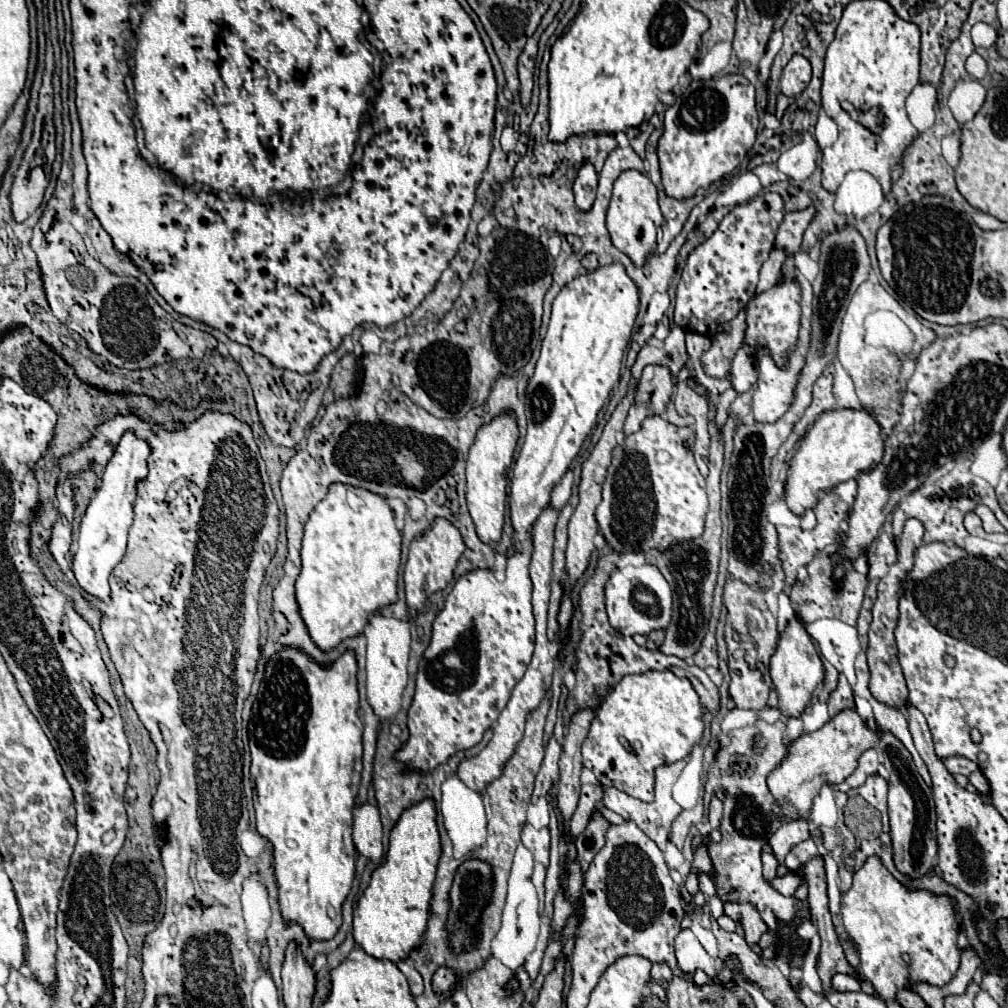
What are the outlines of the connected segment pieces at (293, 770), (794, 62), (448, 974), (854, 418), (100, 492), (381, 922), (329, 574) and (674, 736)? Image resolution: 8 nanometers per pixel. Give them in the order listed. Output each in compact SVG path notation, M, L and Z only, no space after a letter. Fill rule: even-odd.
M281 646L277 650L277 656L267 658L265 662L265 676L259 686L259 694L253 702L251 710L251 720L249 720L249 748L251 748L251 780L255 782L255 792L257 792L257 802L255 812L257 812L257 830L261 836L273 842L273 854L275 854L275 876L279 884L279 904L283 918L287 922L297 922L305 928L305 932L311 938L317 940L327 940L333 938L337 928L341 926L341 904L345 896L351 890L353 876L355 876L355 858L357 850L353 844L353 806L357 798L357 788L361 780L361 734L363 734L363 722L359 718L359 694L357 694L357 660L353 652L343 652L333 664L319 664L315 660L309 660L301 648L289 648Z
M795 54L787 62L787 66L783 68L779 86L781 86L781 92L785 96L799 96L805 90L805 86L809 84L809 80L811 80L811 64L809 64L809 60L805 56Z
M439 968L433 976L435 992L447 992L455 984L455 974L449 968Z
M837 408L823 412L817 422L805 434L799 452L793 456L793 462L787 472L785 502L801 516L805 508L813 508L817 502L819 490L829 490L839 482L851 480L861 472L867 472L873 464L879 464L883 456L883 438L881 426L875 414L867 408Z
M127 430L121 442L115 448L113 458L109 460L103 476L101 486L97 488L87 512L81 520L79 536L77 536L77 550L73 556L73 574L77 584L91 596L109 602L109 576L113 568L121 562L127 548L127 534L133 524L133 500L137 496L137 482L145 480L149 474L147 458L151 446L147 440L141 440L135 432Z
M421 800L399 816L391 830L389 850L383 862L373 870L371 882L353 912L353 938L369 956L399 962L407 960L411 950L419 944L429 920L437 856L441 856L441 838L435 800Z
M333 482L327 496L315 506L303 536L303 568L297 578L297 602L313 642L321 650L337 646L347 636L363 632L365 622L373 612L397 600L397 574L401 558L401 532L395 526L395 514L385 496L377 496L365 488Z
M649 670L643 674L623 676L623 680L601 702L597 716L591 724L589 736L585 738L585 742L581 746L583 766L589 768L601 784L613 786L643 802L651 802L653 800L653 770L661 764L677 762L693 750L695 740L701 738L701 734L703 734L701 716L703 716L703 708L701 708L699 696L687 678L677 678L671 670L663 670L663 672ZM621 738L625 738L631 744L631 750L627 750L621 744Z

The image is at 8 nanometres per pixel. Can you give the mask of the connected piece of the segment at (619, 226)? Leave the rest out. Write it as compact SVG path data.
M625 170L615 182L611 204L607 210L607 228L613 244L619 250L623 250L637 266L641 266L645 258L655 252L655 234L657 234L657 226L661 224L663 224L663 216L657 204L655 184L649 180L645 172Z

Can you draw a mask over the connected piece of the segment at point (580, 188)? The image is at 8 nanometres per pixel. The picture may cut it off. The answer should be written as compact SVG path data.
M583 160L575 184L573 184L573 192L575 192L575 204L579 210L589 210L589 206L595 200L595 190L597 190L597 172L593 168L593 164L589 164L587 160Z

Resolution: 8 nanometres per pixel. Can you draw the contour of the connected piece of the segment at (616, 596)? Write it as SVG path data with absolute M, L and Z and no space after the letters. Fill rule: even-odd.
M625 566L619 568L605 584L605 608L609 624L623 636L649 634L657 628L667 628L671 622L671 588L655 566Z

